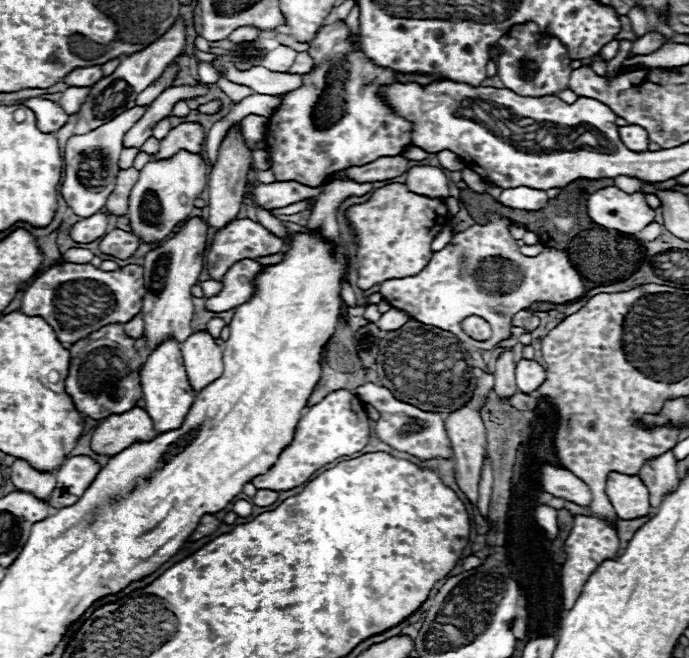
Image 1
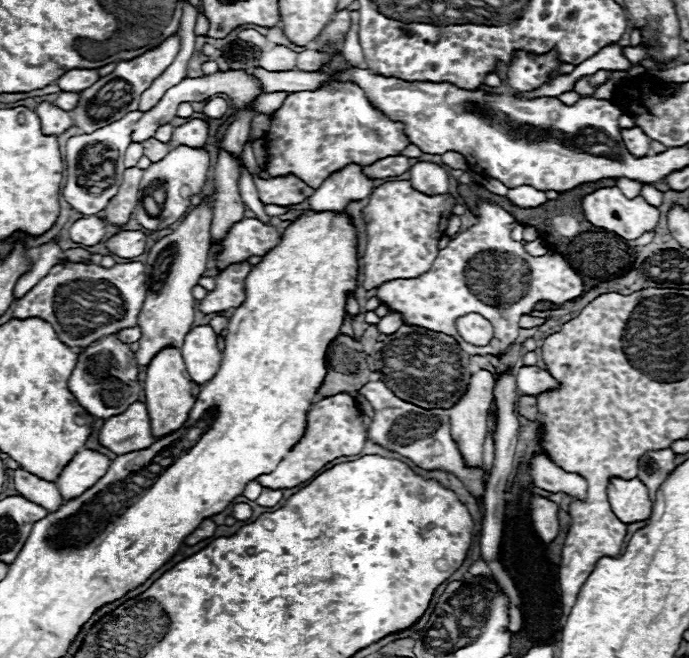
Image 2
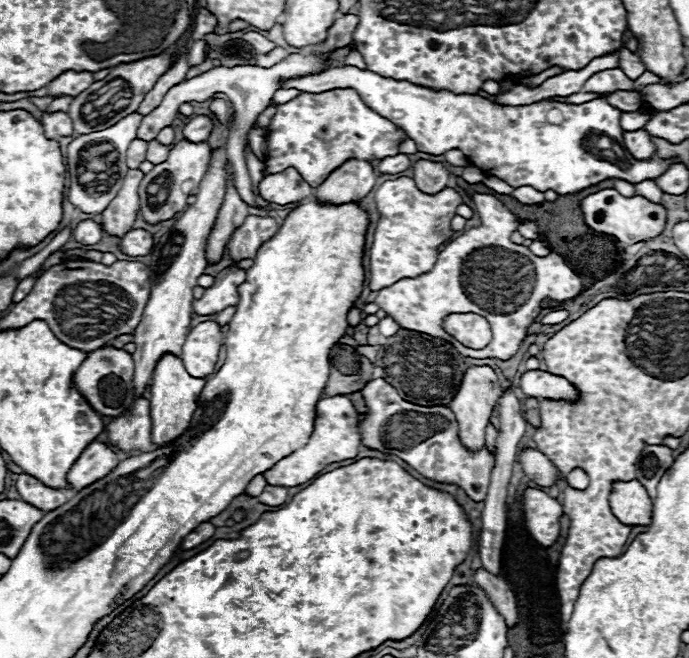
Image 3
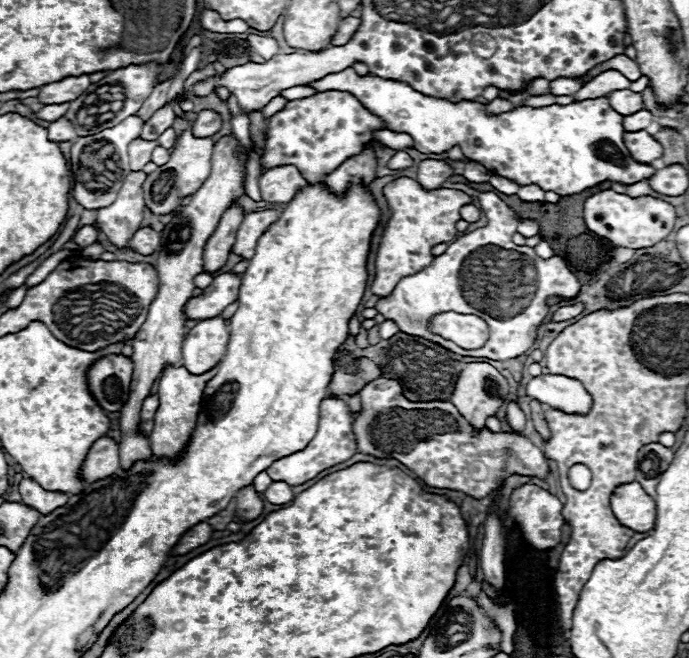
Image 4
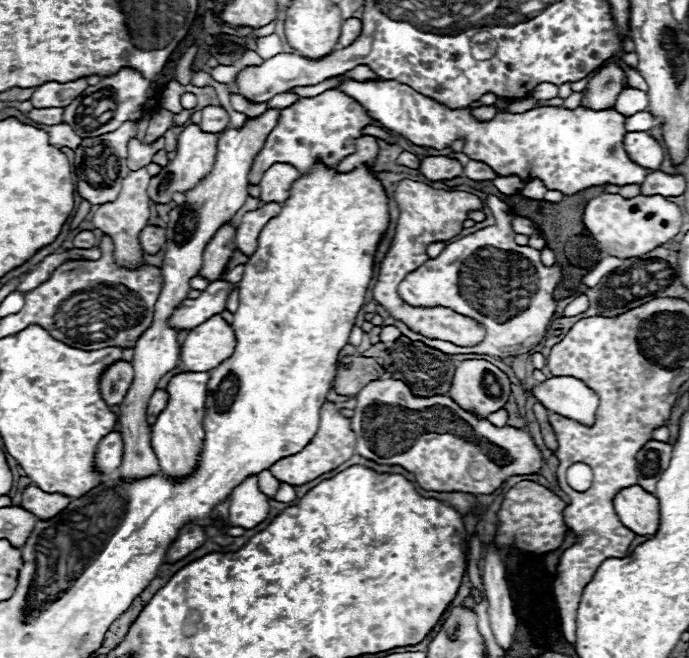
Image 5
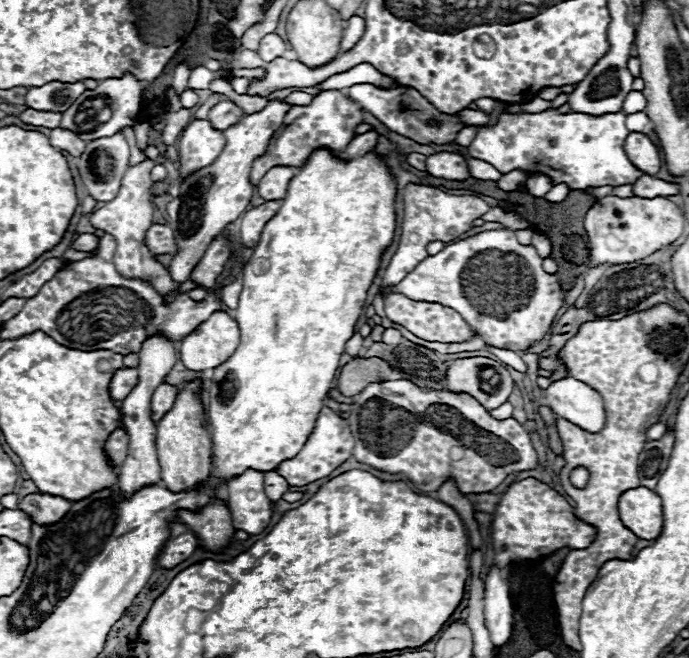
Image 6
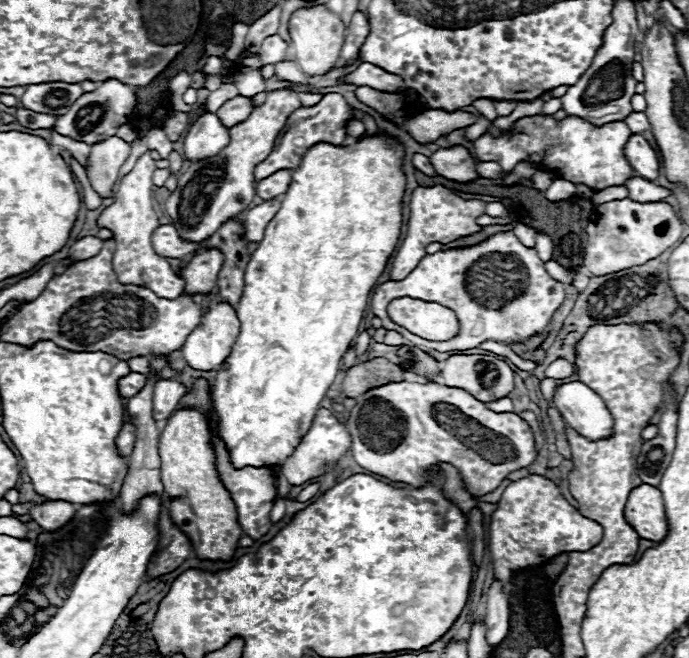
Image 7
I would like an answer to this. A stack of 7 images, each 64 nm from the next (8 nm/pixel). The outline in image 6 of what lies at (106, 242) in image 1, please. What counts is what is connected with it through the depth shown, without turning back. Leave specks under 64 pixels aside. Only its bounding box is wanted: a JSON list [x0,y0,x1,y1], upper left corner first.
[146,224,178,254]

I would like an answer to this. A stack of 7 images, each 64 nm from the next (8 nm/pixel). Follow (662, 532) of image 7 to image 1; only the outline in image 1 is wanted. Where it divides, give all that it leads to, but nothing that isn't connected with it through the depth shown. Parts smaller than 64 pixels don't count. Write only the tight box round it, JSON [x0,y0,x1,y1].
[606,472,652,520]

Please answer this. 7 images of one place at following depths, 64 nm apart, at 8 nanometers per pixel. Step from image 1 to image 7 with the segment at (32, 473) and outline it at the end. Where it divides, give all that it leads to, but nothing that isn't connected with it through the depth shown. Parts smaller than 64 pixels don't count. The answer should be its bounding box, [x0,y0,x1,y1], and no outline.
[14,500,76,532]

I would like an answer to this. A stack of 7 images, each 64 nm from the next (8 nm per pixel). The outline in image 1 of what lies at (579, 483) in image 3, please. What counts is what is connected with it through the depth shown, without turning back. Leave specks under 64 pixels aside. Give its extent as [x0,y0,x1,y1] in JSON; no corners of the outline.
[540,464,592,506]

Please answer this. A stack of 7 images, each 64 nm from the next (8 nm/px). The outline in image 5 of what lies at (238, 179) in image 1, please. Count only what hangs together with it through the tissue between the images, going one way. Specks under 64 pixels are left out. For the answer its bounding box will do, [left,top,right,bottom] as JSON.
[198,222,234,282]

